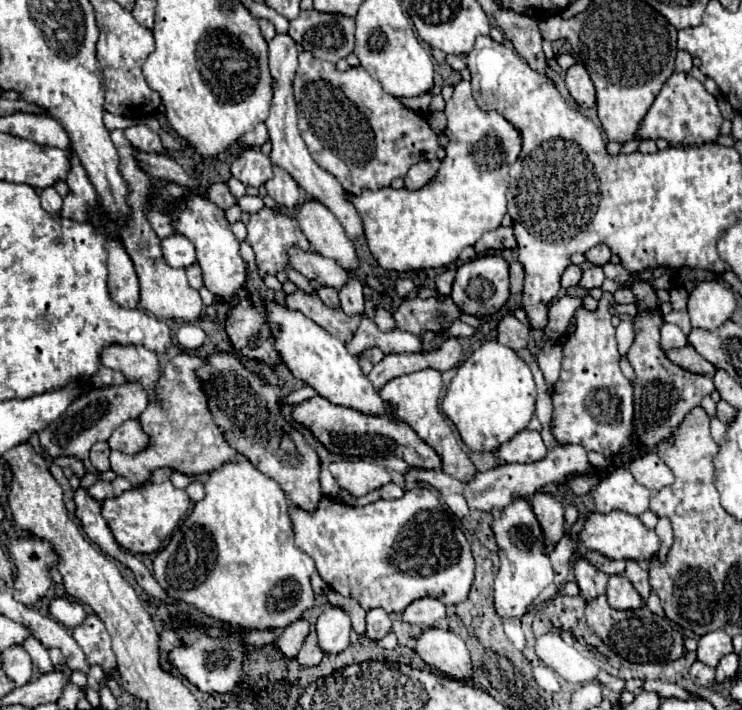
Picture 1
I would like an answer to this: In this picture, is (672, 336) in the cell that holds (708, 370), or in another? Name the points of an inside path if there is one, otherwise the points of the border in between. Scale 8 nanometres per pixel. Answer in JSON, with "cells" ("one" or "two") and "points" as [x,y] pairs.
{"cells":"two","points":[[665,351],[676,348],[683,348],[684,346],[687,346],[689,343]]}

